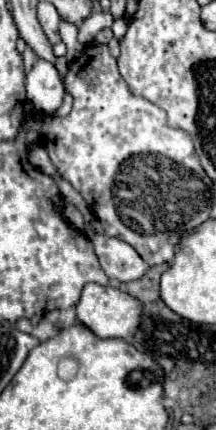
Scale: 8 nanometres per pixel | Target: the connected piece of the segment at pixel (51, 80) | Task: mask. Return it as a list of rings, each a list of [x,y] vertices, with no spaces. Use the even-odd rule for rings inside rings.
[[[37,60],[25,74],[27,100],[39,114],[53,114],[63,102],[65,90],[53,62]]]

